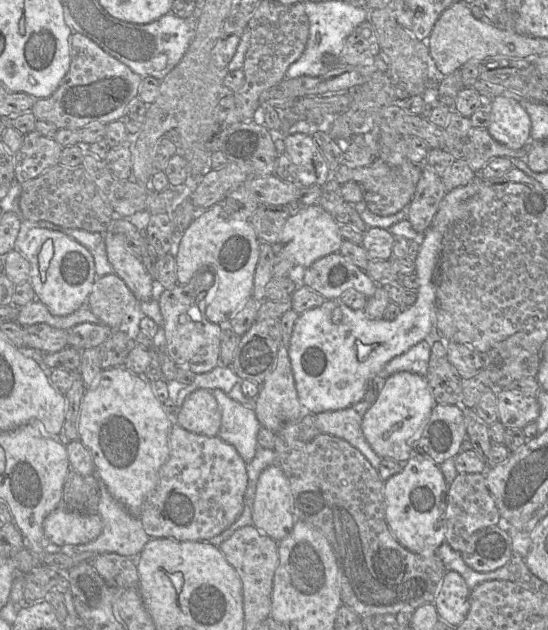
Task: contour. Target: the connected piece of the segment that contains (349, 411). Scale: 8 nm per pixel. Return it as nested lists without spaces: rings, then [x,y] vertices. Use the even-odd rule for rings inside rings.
[[[362,398],[351,407],[316,414],[314,421],[320,433],[346,440],[357,448],[370,464],[378,470],[382,458],[371,448],[361,428],[363,416],[374,401]]]

